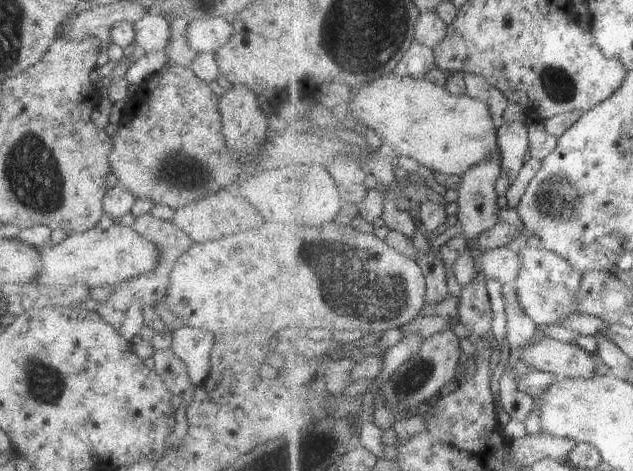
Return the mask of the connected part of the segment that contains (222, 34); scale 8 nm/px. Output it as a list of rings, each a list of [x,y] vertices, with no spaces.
[[[201,18],[187,26],[187,44],[197,53],[215,53],[233,36],[233,30],[225,18]]]

